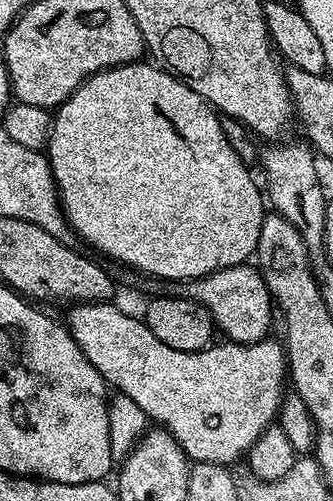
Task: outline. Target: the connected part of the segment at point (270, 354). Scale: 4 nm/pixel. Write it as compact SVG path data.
M77 302L70 308L73 309L69 312L67 327L87 362L99 370L106 385L113 387L114 384L113 388L131 398L154 425L170 432L190 461L233 466L278 419L281 397L287 391L287 353L273 338L260 340L258 344L213 342L202 352L184 352L163 346L151 334L144 319L127 317L112 302Z

